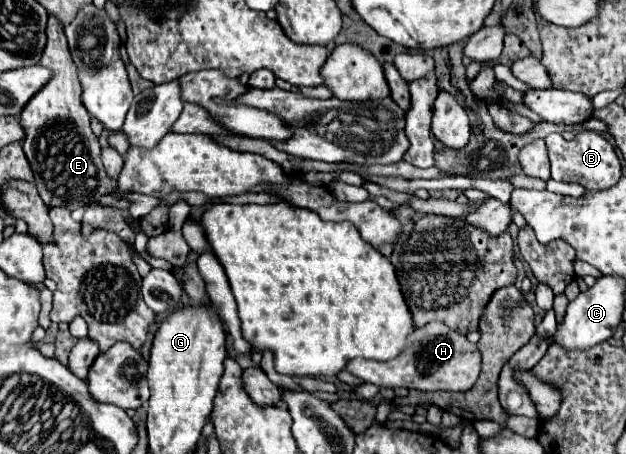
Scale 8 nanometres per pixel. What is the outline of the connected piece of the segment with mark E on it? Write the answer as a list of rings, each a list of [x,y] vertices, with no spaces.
[[[56,17],[48,19],[48,43],[44,49],[44,55],[40,59],[40,65],[48,67],[54,71],[54,77],[50,79],[48,87],[42,87],[32,99],[30,103],[24,107],[22,115],[20,115],[20,125],[26,131],[26,139],[22,141],[24,145],[24,153],[32,165],[34,171],[34,185],[42,197],[42,201],[48,207],[76,207],[82,205],[90,199],[98,199],[102,195],[108,193],[118,193],[118,181],[110,179],[104,171],[102,159],[100,159],[100,143],[98,137],[92,133],[90,129],[90,115],[86,111],[86,107],[82,105],[82,87],[80,87],[80,79],[78,79],[78,71],[76,65],[72,63],[72,55],[68,51],[68,43],[66,43],[66,35],[64,35],[64,27],[60,27],[60,21]]]

